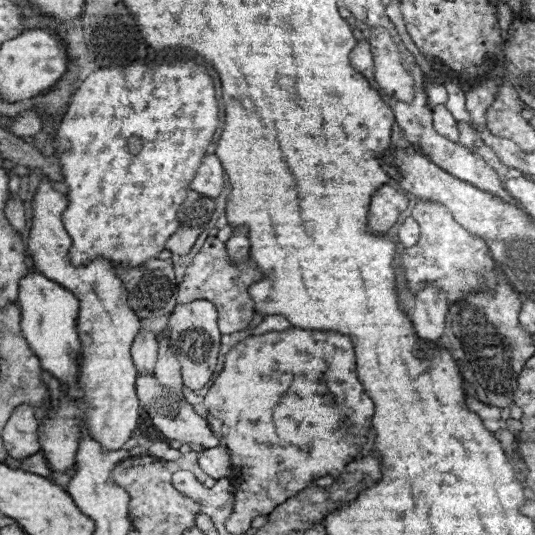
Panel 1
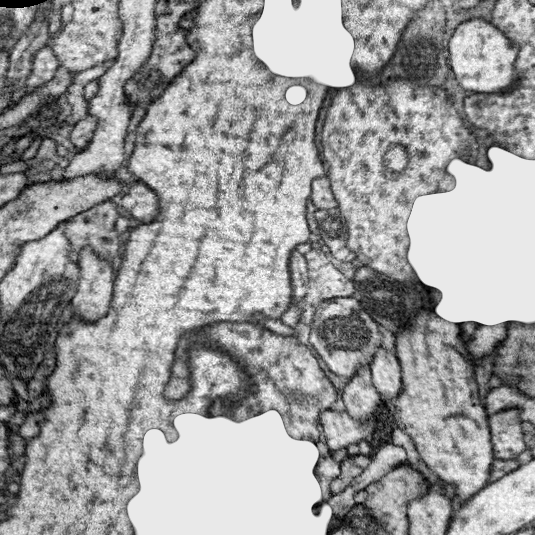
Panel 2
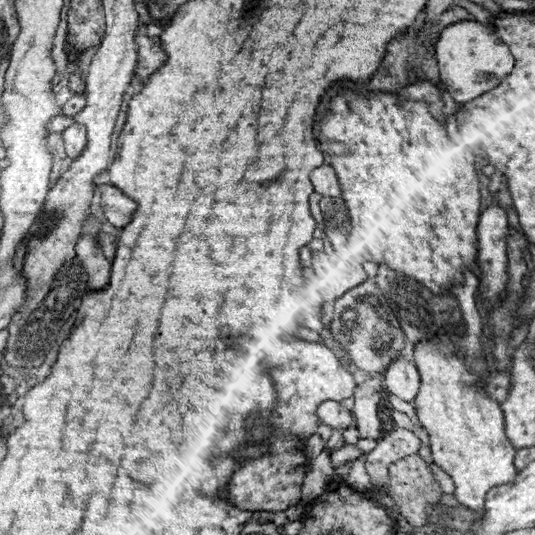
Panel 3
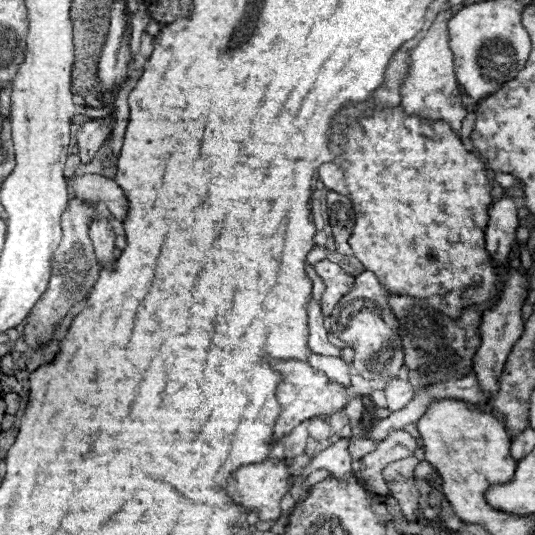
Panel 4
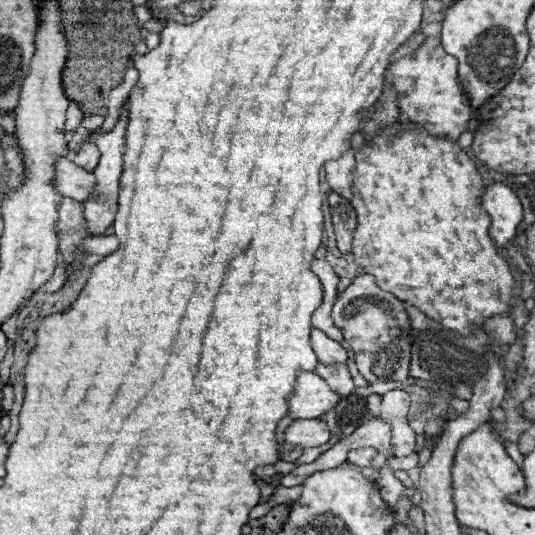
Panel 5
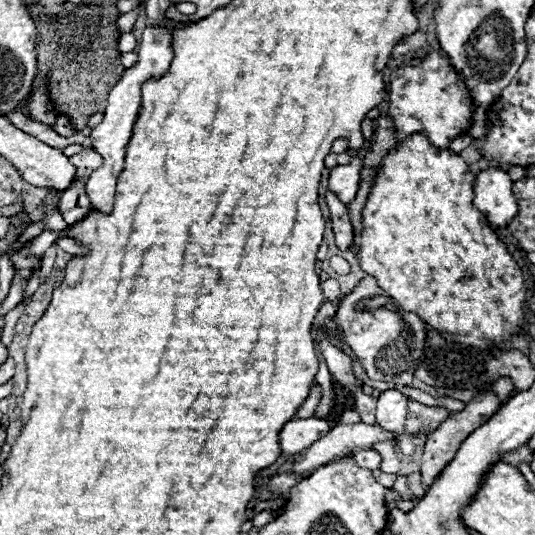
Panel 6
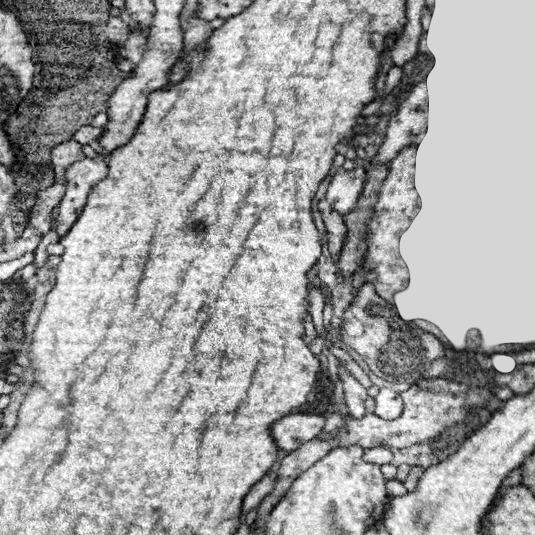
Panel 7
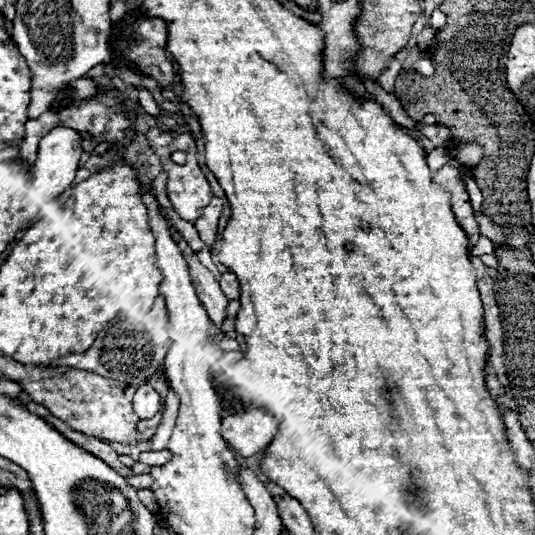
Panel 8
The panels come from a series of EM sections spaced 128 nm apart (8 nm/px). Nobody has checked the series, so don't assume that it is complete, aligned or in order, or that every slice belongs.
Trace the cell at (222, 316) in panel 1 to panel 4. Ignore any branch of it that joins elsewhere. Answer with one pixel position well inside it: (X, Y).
(338, 283)

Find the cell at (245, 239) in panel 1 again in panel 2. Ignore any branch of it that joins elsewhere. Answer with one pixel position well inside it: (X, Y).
(298, 264)

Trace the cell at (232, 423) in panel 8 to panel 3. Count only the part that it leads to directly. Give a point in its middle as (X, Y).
(332, 413)

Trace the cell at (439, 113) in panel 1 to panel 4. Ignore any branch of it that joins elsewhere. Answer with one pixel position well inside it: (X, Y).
(92, 136)

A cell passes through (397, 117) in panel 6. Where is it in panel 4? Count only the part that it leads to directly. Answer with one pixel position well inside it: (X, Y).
(431, 90)

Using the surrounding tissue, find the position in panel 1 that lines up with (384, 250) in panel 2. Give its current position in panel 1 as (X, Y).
(142, 244)

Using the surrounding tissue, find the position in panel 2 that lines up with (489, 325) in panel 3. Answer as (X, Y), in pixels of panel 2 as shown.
(479, 343)

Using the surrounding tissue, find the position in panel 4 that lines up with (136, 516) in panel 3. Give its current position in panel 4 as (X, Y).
(136, 505)

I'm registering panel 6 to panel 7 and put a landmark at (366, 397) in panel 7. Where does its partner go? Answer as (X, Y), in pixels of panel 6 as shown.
(365, 400)

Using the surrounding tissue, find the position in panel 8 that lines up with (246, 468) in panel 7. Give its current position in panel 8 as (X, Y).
(284, 468)

